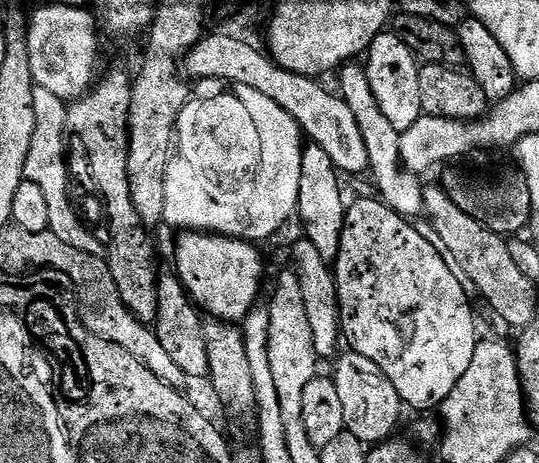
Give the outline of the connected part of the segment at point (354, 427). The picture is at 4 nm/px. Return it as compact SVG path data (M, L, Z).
M355 351L344 355L333 364L332 378L336 393L340 393L346 430L360 437L360 441L367 445L385 443L393 436L390 434L397 429L402 419L402 398L396 393L392 381L388 381L388 377L376 365L376 361L368 361L368 357L360 357L360 353Z

